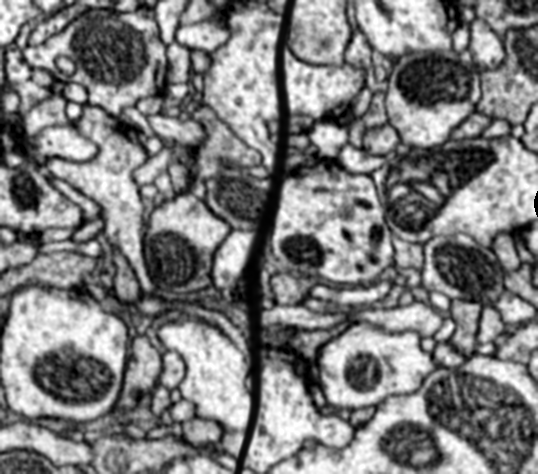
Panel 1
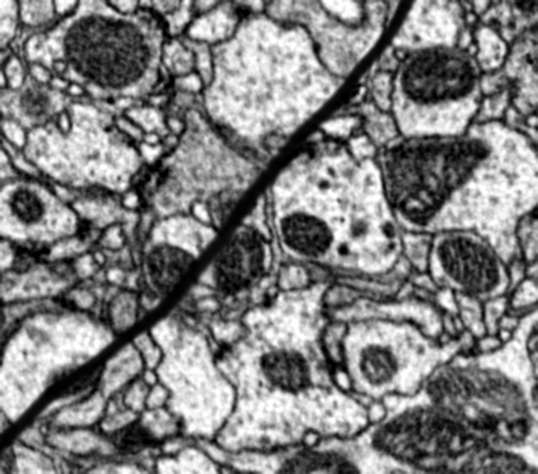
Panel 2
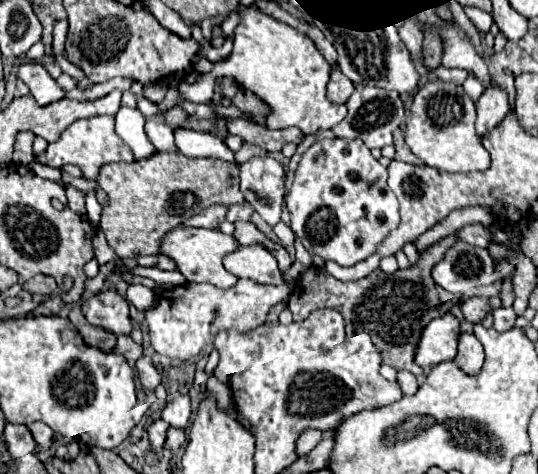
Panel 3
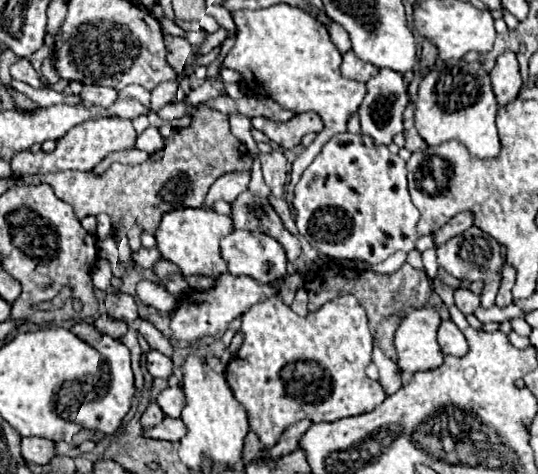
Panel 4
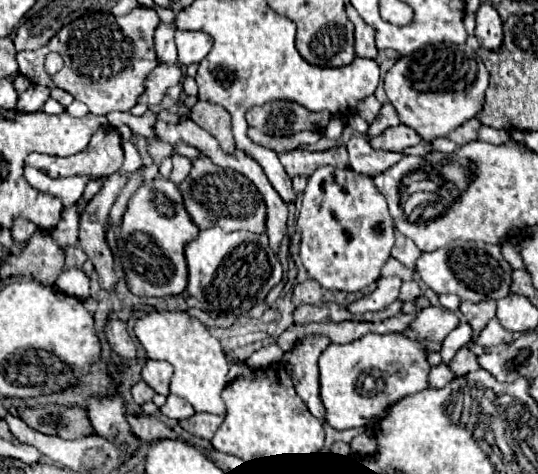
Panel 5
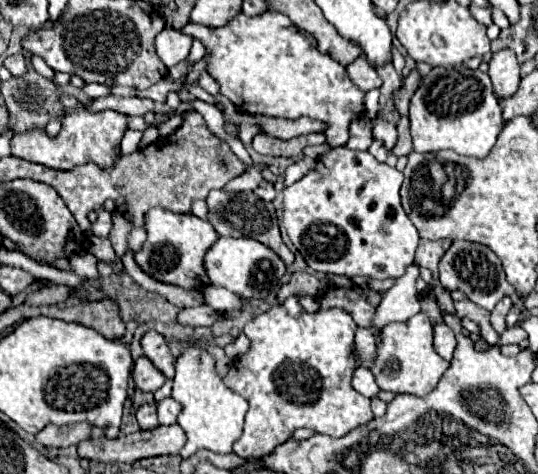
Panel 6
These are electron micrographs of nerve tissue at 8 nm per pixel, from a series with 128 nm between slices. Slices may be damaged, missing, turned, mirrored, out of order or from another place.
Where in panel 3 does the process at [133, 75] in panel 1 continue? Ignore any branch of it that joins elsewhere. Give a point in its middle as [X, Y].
[108, 36]

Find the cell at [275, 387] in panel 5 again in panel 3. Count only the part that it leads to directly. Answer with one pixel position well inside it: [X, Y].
[298, 375]

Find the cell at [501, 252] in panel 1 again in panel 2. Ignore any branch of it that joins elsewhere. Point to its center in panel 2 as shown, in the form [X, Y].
[517, 273]

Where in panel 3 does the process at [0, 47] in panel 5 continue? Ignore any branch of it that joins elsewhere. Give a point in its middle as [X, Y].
[46, 91]

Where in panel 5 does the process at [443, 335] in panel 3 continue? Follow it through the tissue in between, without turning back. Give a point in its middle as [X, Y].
[359, 379]

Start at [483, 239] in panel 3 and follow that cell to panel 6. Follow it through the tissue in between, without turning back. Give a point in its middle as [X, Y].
[430, 251]

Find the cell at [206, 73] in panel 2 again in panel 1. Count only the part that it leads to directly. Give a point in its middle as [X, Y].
[200, 60]

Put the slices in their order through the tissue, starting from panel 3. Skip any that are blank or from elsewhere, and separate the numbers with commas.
3, 4, 6, 2, 1, 5

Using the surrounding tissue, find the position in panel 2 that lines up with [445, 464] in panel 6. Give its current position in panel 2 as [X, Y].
[439, 458]

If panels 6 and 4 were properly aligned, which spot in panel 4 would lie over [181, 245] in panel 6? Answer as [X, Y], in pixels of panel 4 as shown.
[183, 235]

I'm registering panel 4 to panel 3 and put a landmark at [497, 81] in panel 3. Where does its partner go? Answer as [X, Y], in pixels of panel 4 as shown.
[512, 69]

